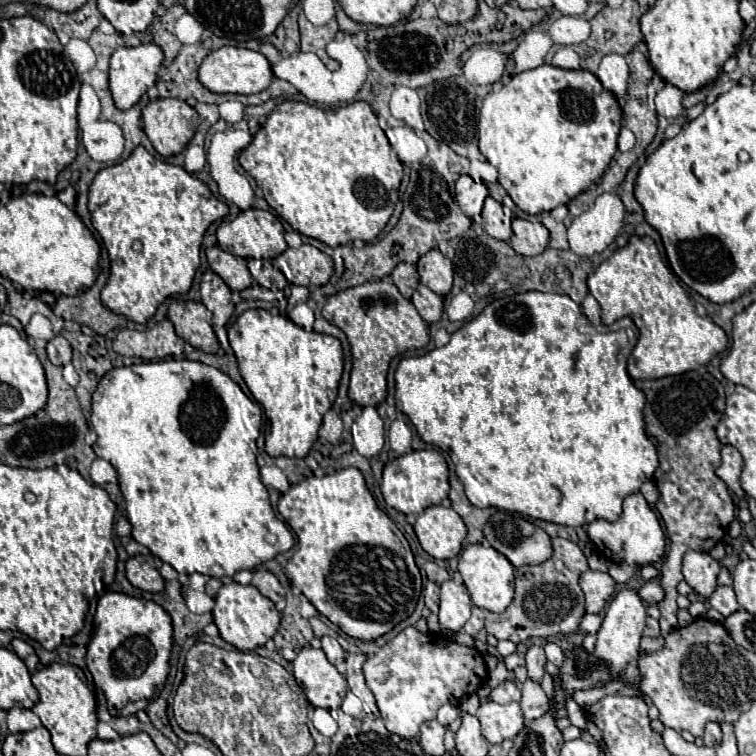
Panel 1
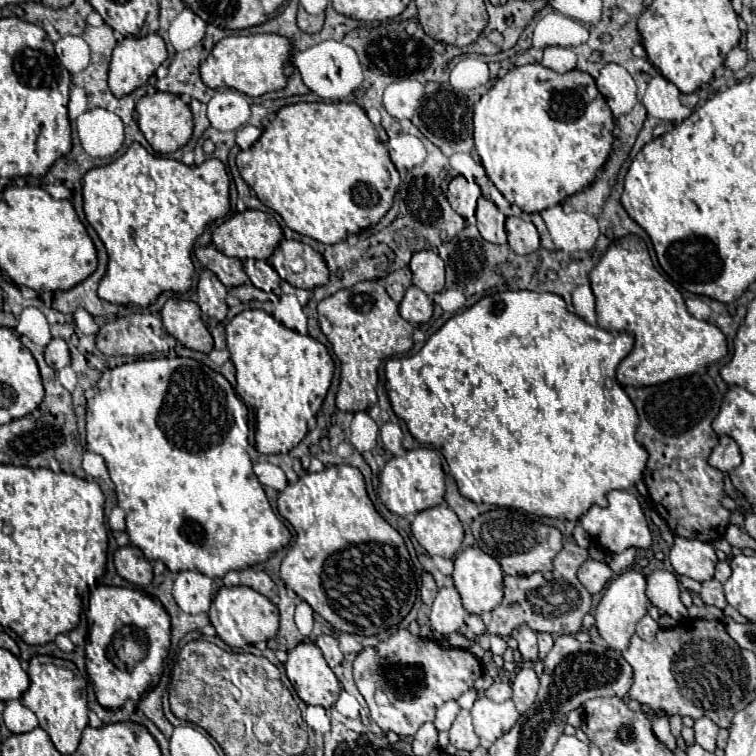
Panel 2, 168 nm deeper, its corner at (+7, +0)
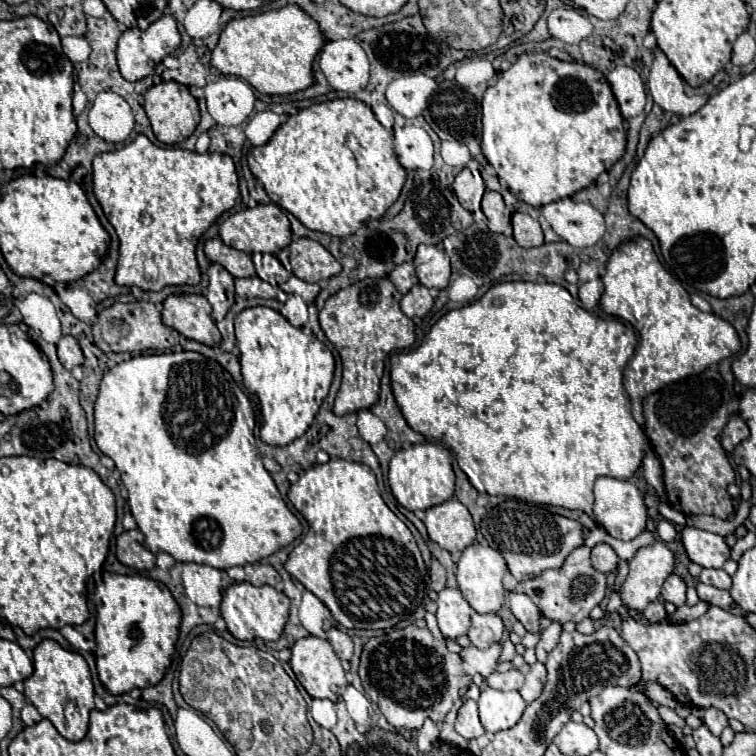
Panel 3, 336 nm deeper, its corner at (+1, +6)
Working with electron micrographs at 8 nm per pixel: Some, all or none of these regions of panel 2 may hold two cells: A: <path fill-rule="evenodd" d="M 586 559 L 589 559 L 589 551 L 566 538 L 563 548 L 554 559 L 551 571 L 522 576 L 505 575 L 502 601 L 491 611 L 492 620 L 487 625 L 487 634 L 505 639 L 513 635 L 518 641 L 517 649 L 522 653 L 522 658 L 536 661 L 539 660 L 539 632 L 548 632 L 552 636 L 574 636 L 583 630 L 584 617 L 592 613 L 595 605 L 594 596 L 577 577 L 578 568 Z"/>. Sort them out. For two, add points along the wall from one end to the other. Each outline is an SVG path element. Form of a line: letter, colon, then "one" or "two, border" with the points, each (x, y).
A: two, border (538, 632), (523, 623), (512, 634)

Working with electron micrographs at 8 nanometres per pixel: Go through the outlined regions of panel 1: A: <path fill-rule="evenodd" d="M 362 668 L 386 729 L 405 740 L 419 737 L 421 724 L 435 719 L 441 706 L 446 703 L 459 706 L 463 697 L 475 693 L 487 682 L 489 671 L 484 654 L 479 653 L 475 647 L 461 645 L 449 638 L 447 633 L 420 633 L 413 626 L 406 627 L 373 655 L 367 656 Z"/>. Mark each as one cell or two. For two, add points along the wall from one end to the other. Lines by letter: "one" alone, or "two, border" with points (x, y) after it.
A: one

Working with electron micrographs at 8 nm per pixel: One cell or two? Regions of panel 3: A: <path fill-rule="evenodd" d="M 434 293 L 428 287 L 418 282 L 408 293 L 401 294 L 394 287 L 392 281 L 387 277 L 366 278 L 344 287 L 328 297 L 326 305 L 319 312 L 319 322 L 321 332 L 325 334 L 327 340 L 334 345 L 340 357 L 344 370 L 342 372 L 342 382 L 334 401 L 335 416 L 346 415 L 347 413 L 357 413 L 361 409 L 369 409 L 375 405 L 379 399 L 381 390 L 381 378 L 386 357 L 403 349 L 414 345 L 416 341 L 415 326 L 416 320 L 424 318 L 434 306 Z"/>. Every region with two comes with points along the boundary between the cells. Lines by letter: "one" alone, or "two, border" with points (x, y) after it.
A: two, border (403, 294), (398, 303), (399, 308), (408, 317), (416, 319)

